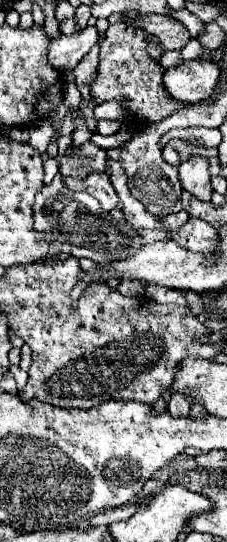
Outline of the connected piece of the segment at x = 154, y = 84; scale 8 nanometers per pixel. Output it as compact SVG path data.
M117 22L109 26L99 46L99 70L91 84L91 98L95 104L109 100L119 102L127 114L127 122L131 124L155 124L169 116L169 112L177 112L177 108L185 106L165 92L165 68L161 66L159 58L151 58L147 54L147 44L151 38L153 36L149 36L149 32L141 32L141 28Z

